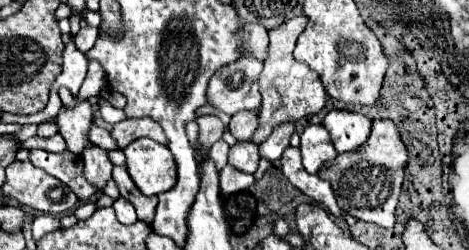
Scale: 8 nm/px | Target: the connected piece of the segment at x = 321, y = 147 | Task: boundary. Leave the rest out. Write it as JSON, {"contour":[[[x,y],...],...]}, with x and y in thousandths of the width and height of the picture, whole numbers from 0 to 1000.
{"contour":[[[663,496],[646,520],[642,616],[646,616],[646,664],[659,696],[672,696],[680,664],[689,664],[693,648],[706,648],[719,624],[719,608],[710,600],[706,552],[684,496],[680,504]]]}

